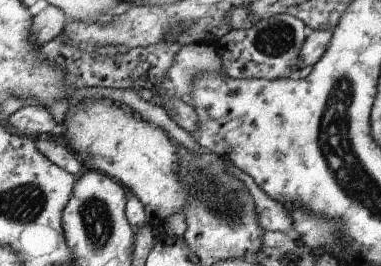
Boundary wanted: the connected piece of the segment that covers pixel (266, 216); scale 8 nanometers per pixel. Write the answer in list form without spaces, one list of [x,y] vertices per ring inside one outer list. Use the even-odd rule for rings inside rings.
[[[230,166],[230,170],[242,180],[246,182],[246,186],[250,189],[257,204],[257,213],[259,214],[259,221],[261,226],[266,231],[281,231],[291,232],[294,230],[294,220],[291,210],[284,203],[280,203],[273,197],[270,197],[262,188],[260,184],[244,170],[240,170],[236,166]]]

